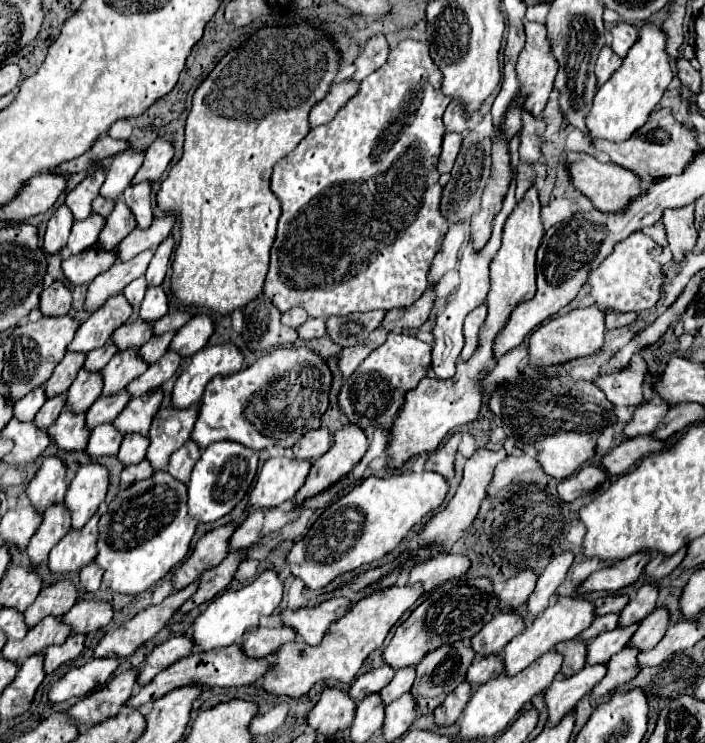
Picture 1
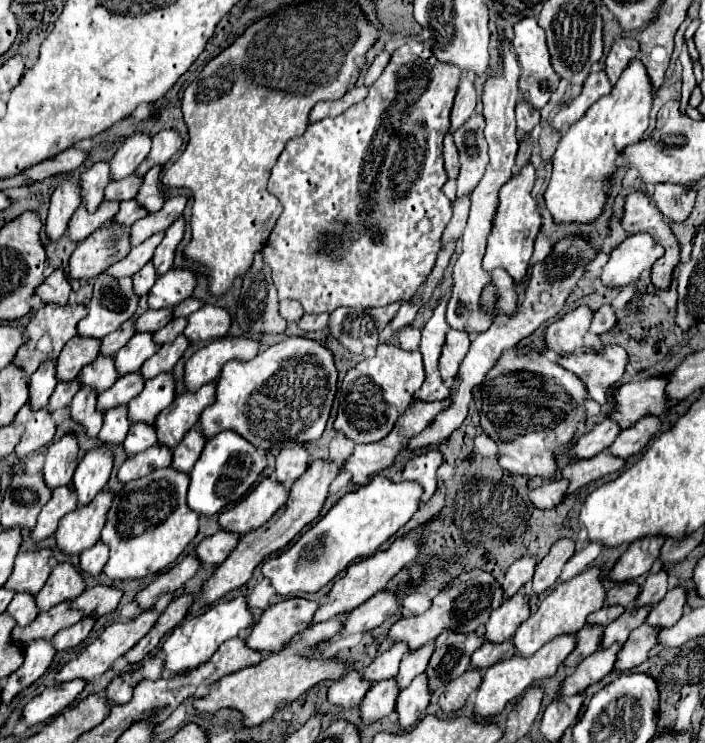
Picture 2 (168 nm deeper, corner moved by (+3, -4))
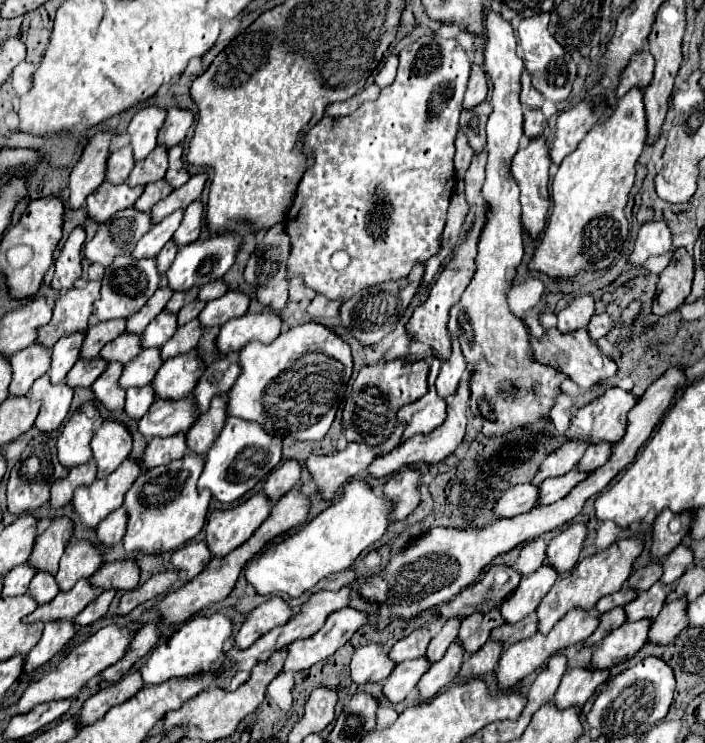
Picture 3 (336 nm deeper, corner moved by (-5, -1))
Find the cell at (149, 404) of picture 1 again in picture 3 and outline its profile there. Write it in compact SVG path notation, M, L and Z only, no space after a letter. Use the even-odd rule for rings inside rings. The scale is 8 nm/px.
M196 349L192 353L164 361L156 377L152 379L154 399L178 401L188 397L202 371L204 371L204 363L200 361Z

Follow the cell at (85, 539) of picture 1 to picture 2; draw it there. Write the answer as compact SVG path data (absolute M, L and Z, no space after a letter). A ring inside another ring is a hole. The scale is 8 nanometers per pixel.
M102 490L94 502L78 506L74 512L66 514L56 530L58 548L64 554L80 554L82 550L94 546L100 538L102 526L106 522L106 512L112 506L112 492Z

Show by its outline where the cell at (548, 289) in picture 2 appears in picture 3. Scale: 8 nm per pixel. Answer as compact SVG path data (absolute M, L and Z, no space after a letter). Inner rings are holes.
M466 371L466 375L460 379L458 391L452 399L448 399L448 417L442 425L438 425L434 431L430 433L418 433L410 439L406 439L404 443L400 443L394 451L378 457L370 467L368 473L374 477L384 477L384 475L392 475L398 469L402 469L404 465L418 465L418 463L436 463L446 459L450 453L456 451L456 447L464 441L466 435L466 425L468 425L468 403L470 403L470 381L472 381L472 371Z

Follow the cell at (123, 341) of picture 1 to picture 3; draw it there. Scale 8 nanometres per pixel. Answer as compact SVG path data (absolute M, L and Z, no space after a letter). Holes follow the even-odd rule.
M190 289L190 291L178 291L178 293L174 293L172 297L170 297L170 301L166 303L166 307L164 307L164 311L168 311L168 313L178 313L184 305L188 305L188 303L192 303L194 299L196 299L196 295L198 295L198 289Z

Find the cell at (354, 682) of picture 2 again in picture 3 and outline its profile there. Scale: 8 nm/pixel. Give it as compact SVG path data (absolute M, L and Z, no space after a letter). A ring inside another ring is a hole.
M370 643L356 649L350 669L352 669L352 681L356 685L380 683L394 669L394 661L390 661L388 655L382 653L376 643Z

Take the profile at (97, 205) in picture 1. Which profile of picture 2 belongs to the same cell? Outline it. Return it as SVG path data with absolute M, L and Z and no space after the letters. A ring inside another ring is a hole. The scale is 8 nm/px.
M136 172L118 180L118 182L110 182L106 186L106 196L104 200L116 200L116 202L122 202L122 200L132 200L134 194L138 194L138 186L142 186L142 176L138 176Z

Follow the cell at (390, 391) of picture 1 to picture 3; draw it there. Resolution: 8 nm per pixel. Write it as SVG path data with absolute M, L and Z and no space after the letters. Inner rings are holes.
M398 357L392 361L382 361L378 365L362 367L342 409L342 425L346 439L366 445L384 443L396 427L398 409L406 403L420 399L428 391L428 371L428 361L410 361L408 357Z

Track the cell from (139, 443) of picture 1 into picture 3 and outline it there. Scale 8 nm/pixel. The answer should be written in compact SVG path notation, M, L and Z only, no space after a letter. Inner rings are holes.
M194 399L180 401L154 401L148 413L138 421L138 431L146 441L154 437L170 437L180 431L188 431L196 421Z

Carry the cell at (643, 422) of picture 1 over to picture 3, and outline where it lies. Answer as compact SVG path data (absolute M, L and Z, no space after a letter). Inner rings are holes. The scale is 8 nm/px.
M578 439L576 441L566 441L562 447L552 451L544 459L544 463L540 465L540 471L536 473L532 483L540 485L542 479L546 479L546 477L556 477L556 475L564 475L564 473L572 471L578 465L578 461L584 457L586 447L590 447L590 445L592 443L590 441L586 443L586 439L582 439L582 441L578 441Z

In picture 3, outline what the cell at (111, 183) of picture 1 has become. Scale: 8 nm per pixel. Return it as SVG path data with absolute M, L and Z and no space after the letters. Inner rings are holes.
M154 105L144 107L134 115L134 119L128 125L130 143L134 147L134 161L142 161L154 151L156 137L164 119L166 119L166 111Z

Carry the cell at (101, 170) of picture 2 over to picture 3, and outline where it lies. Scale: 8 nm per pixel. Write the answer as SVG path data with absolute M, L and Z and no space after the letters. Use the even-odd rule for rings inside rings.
M130 145L122 147L120 151L112 153L108 157L108 167L106 167L106 181L112 185L120 185L126 183L130 171L134 167L134 159L132 159L132 151Z

